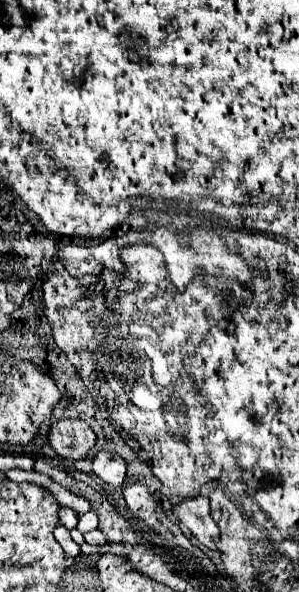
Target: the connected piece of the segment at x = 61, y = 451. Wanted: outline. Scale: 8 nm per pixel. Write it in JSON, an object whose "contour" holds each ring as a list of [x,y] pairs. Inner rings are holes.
{"contour":[[[61,419],[51,425],[49,443],[63,459],[79,461],[95,445],[95,433],[81,419]]]}

